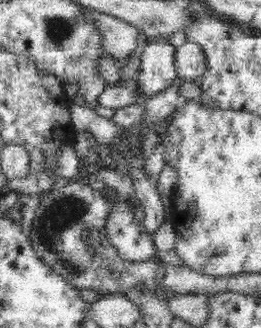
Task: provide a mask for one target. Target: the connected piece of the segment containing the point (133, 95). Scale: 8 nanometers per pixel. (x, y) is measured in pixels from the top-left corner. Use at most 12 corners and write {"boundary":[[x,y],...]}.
{"boundary":[[138,76],[109,85],[97,102],[120,109],[145,102]]}

